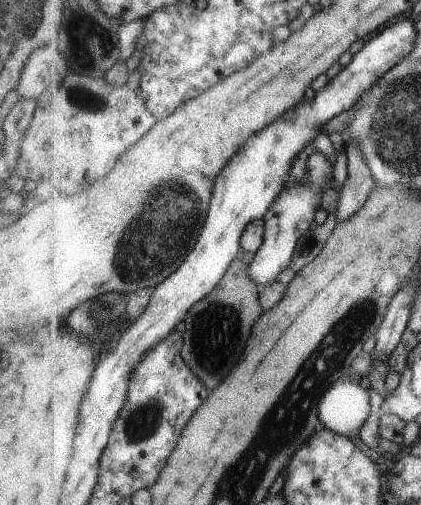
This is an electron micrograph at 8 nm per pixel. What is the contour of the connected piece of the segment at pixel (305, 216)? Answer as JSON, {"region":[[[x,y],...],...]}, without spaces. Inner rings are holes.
{"region":[[[313,152],[309,156],[306,169],[308,170],[307,179],[300,184],[288,185],[263,217],[266,223],[264,242],[255,253],[248,269],[250,278],[253,279],[259,289],[275,282],[277,275],[283,269],[290,267],[297,244],[311,229],[315,215],[322,207],[322,194],[333,177],[333,162],[324,153]]]}

